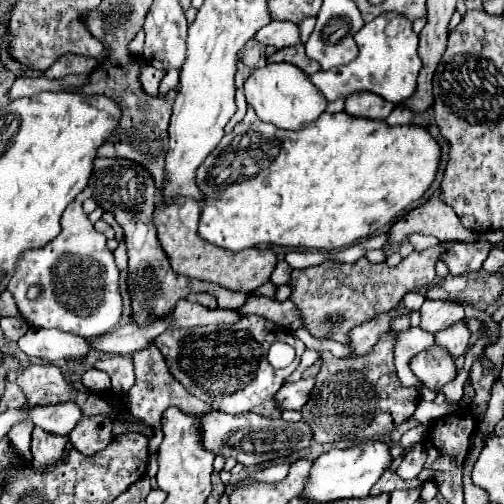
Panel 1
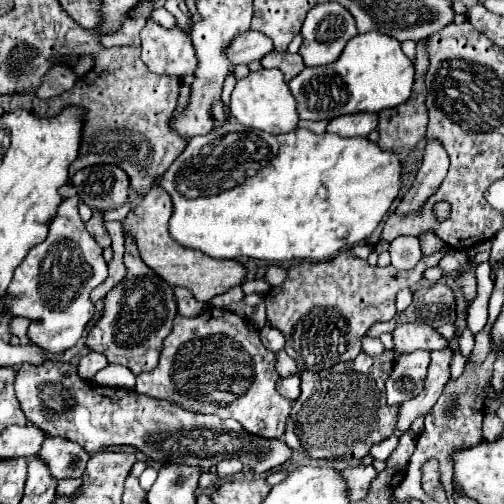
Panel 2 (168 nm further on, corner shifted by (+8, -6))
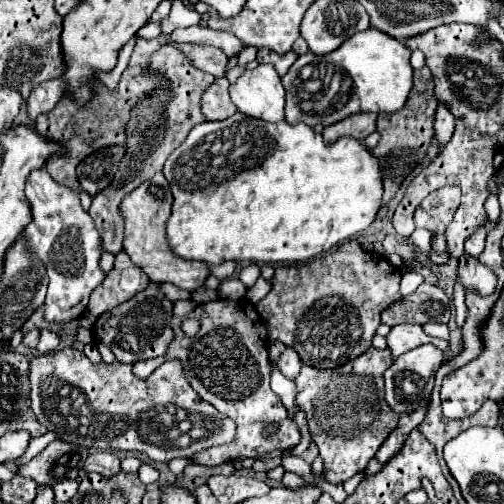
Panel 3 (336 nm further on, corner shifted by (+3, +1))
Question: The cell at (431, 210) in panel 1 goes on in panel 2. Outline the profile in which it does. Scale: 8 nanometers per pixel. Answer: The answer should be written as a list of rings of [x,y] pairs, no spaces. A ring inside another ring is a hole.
[[[428,142],[424,162],[416,174],[416,180],[410,188],[410,192],[402,198],[402,202],[396,208],[396,214],[400,216],[414,216],[420,212],[420,208],[426,204],[426,200],[440,188],[442,180],[448,172],[448,154],[442,148],[440,142]]]

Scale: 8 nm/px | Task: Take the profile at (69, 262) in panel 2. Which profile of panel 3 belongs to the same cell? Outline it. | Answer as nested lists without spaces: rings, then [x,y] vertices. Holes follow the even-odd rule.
[[[35,169],[31,173],[25,195],[33,213],[33,221],[25,229],[27,243],[31,253],[45,263],[49,275],[45,317],[51,323],[65,325],[83,315],[91,291],[105,279],[105,273],[99,269],[99,233],[89,213],[79,205],[79,191],[55,183],[45,169]]]

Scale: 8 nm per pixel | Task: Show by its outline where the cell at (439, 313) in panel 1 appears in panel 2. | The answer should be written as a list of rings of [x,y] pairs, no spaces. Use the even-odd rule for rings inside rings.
[[[424,322],[402,324],[394,332],[394,350],[408,354],[414,350],[442,350],[448,346],[448,340],[440,336],[436,328]]]

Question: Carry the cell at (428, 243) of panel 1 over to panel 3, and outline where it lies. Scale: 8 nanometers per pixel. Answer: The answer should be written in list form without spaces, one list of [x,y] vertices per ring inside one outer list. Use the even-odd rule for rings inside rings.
[[[441,187],[429,193],[415,211],[415,225],[435,234],[432,241],[434,251],[443,253],[446,250],[445,230],[449,219],[457,211],[461,189]]]

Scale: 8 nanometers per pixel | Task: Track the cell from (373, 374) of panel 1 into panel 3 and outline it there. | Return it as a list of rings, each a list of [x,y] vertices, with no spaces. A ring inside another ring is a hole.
[[[369,349],[337,369],[323,371],[303,365],[295,379],[295,401],[307,413],[309,433],[325,463],[325,479],[333,485],[341,485],[355,473],[363,471],[387,435],[397,427],[399,415],[383,401],[383,371],[391,363],[393,357],[389,357],[389,349]]]

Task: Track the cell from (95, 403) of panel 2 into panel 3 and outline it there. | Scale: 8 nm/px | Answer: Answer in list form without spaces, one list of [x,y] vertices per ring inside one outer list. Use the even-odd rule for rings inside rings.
[[[73,347],[59,349],[55,353],[39,355],[31,361],[31,409],[49,431],[59,433],[67,443],[81,445],[99,451],[135,451],[151,461],[169,463],[175,457],[191,457],[193,453],[233,441],[235,425],[219,413],[213,405],[199,399],[195,389],[189,385],[181,361],[165,361],[161,369],[155,369],[147,379],[133,375],[133,365],[127,363],[97,363],[93,365],[83,351]]]

